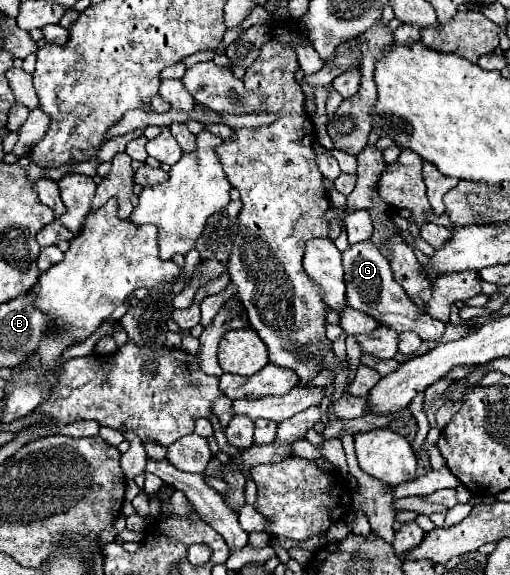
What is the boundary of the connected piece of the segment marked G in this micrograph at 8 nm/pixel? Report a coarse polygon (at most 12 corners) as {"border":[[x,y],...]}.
{"border":[[372,240],[342,252],[348,306],[396,332],[440,340]]}

